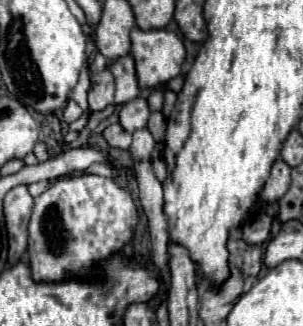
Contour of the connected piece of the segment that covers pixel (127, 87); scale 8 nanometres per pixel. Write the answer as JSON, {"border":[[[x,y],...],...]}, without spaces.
{"border":[[[123,55],[115,61],[109,61],[109,71],[115,77],[115,103],[127,103],[141,95],[131,55]]]}

